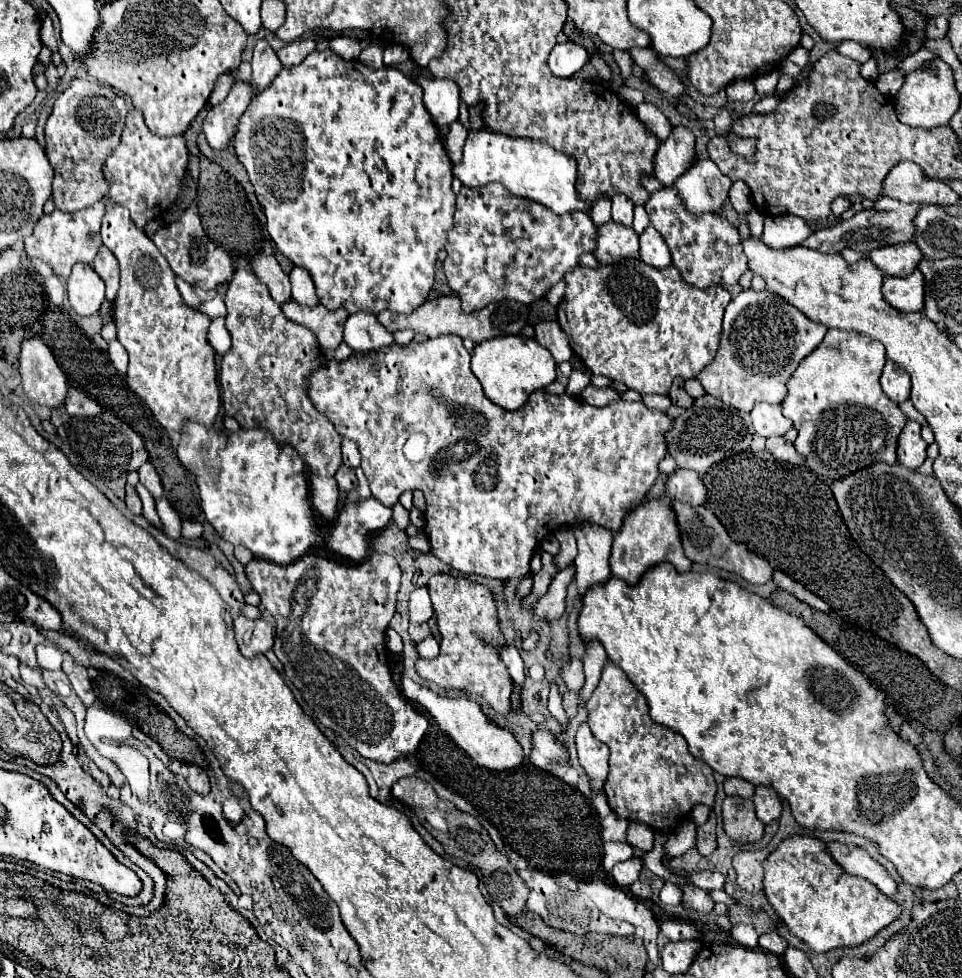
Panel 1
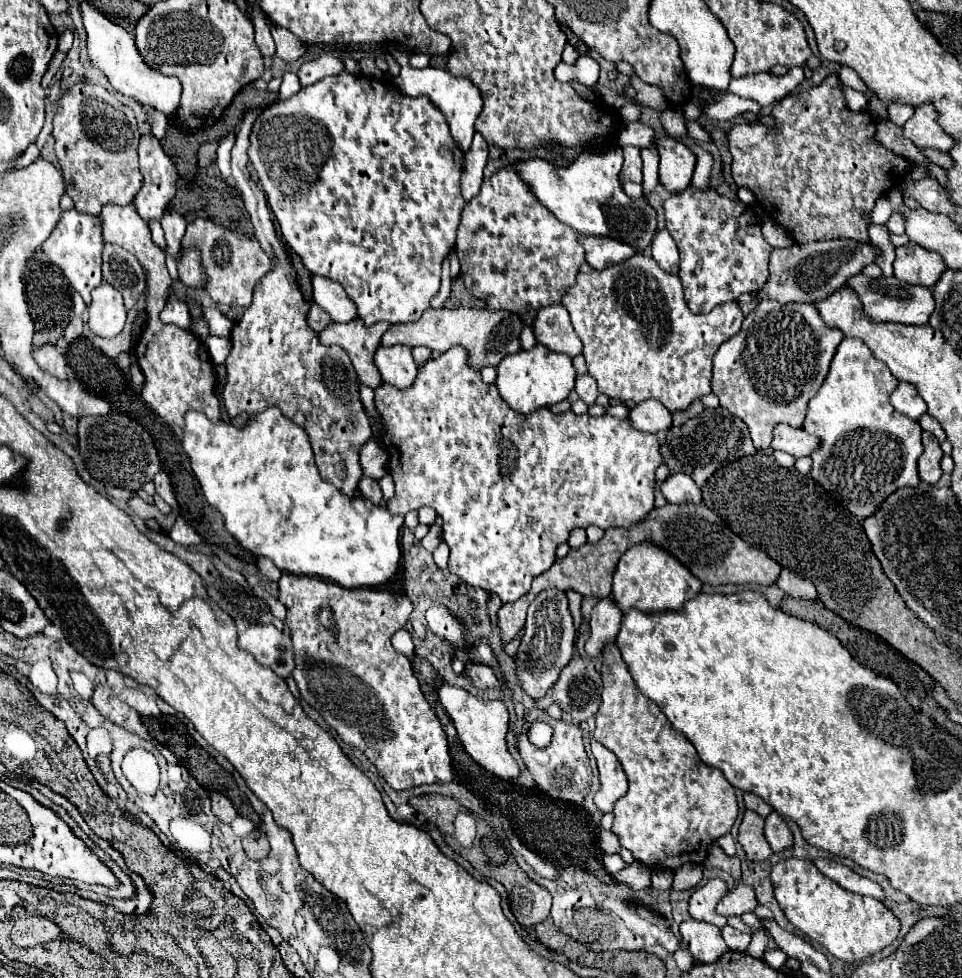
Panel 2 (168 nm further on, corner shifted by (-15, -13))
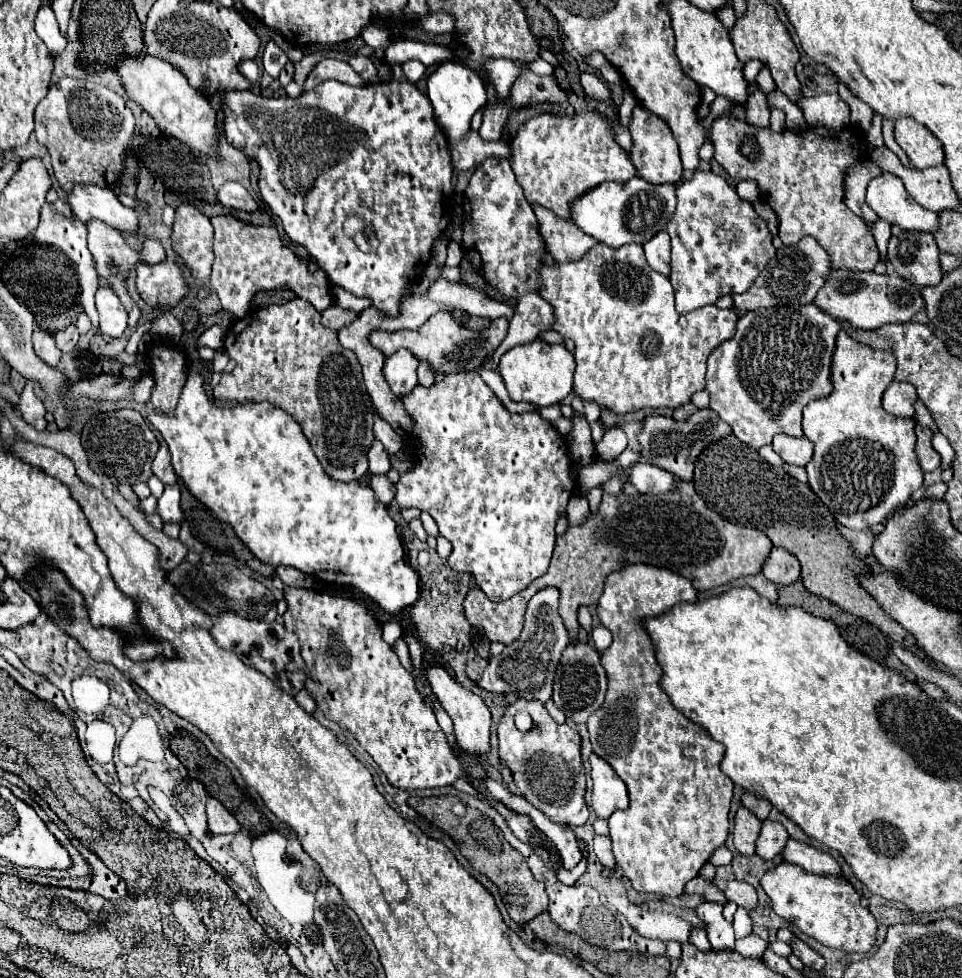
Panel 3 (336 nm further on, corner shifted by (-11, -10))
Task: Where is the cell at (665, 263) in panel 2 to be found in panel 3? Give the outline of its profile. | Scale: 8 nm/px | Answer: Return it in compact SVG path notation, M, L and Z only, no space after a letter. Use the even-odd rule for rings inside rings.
M660 231L650 241L646 241L644 251L646 251L648 265L654 271L662 275L670 275L670 237L666 231Z

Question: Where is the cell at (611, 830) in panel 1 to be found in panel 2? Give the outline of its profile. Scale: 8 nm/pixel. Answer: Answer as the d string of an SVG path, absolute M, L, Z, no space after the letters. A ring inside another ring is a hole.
M602 830L602 832L598 834L598 838L600 838L600 848L602 848L606 854L616 854L616 852L622 850L620 838L618 838L614 832Z

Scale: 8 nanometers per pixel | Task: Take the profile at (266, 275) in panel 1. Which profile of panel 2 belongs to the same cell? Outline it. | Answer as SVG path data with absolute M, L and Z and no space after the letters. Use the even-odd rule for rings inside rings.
M310 302L310 310L308 310L306 322L308 322L308 326L310 326L314 332L318 332L318 330L326 328L332 320L330 320L330 316L328 316L320 306L316 306L316 302Z

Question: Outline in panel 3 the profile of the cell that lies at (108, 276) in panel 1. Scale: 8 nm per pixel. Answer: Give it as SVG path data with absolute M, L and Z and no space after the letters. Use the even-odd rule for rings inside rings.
M92 219L86 223L86 229L88 229L88 249L92 251L92 257L94 257L94 263L96 263L96 271L100 277L104 277L112 289L116 291L116 295L120 297L122 305L126 307L128 311L128 327L136 327L138 321L140 321L140 307L130 299L130 295L126 293L124 289L124 277L128 275L128 271L138 263L138 261L144 261L144 263L160 263L166 259L166 253L164 253L164 247L160 241L156 239L146 239L144 245L140 249L132 249L124 237L114 229L114 227L108 227L106 223L100 223L98 219Z

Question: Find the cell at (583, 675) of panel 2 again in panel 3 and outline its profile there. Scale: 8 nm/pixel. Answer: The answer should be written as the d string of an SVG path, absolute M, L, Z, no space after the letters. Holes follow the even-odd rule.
M570 643L560 657L560 663L556 667L556 679L554 679L554 703L558 709L564 711L564 715L574 723L586 723L586 719L600 709L604 703L606 693L606 673L600 665L600 653L590 643Z

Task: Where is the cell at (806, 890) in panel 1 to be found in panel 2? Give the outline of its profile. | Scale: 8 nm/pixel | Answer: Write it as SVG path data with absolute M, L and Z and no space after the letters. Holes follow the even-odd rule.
M780 860L770 876L774 882L774 896L786 918L842 962L858 962L898 938L900 920L880 900L844 890L828 876L820 874L812 860Z

